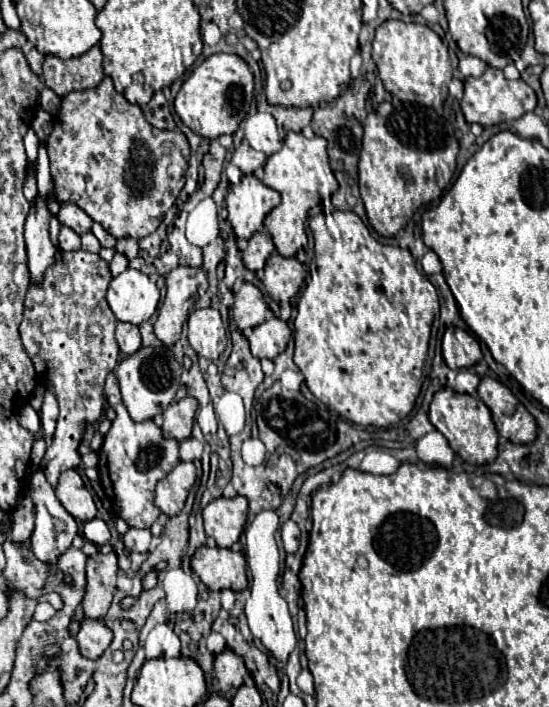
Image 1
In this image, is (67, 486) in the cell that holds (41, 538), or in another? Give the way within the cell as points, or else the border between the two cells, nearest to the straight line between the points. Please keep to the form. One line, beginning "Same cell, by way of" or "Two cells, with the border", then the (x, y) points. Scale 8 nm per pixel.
Two cells, with the border (55, 488), (58, 501), (77, 522)

